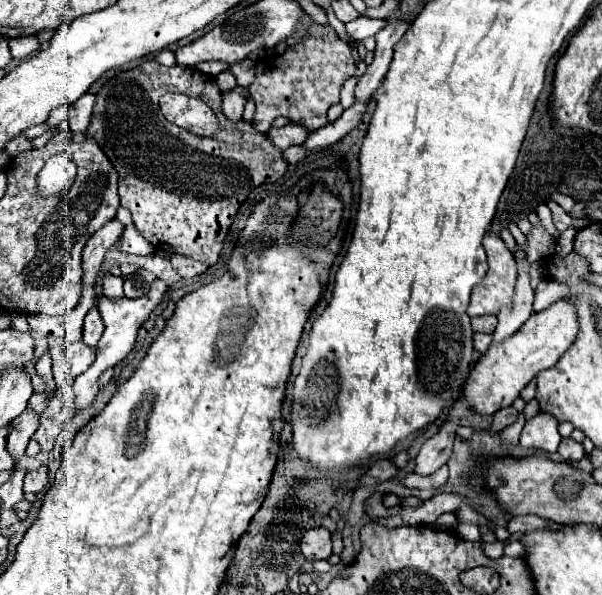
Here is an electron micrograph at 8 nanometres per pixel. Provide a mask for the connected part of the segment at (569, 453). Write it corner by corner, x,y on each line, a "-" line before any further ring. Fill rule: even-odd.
563,439
561,445
559,445
559,455
565,461
575,463
575,461
579,461
585,455
585,451
583,451
583,445
579,441
575,441
575,439

